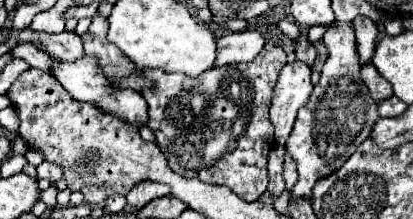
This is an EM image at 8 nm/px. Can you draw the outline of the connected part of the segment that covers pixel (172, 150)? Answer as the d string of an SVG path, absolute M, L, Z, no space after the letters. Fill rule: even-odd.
M267 42L253 62L211 68L197 78L185 78L183 74L171 74L163 70L143 71L143 75L157 82L157 90L145 90L145 100L149 104L147 126L153 130L155 142L165 154L171 170L185 178L197 178L207 184L227 186L245 202L259 200L267 190L267 156L275 146L269 106L277 76L285 64L285 50L277 44Z

